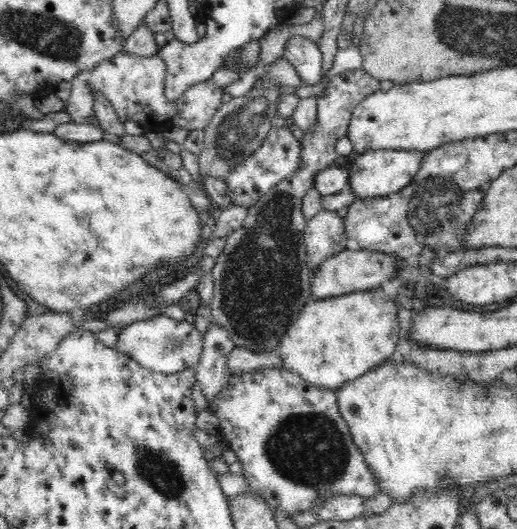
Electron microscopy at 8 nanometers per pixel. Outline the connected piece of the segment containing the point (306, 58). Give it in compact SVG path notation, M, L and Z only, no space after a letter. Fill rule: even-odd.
M300 36L291 37L283 56L296 68L302 85L316 85L326 76L318 44Z

